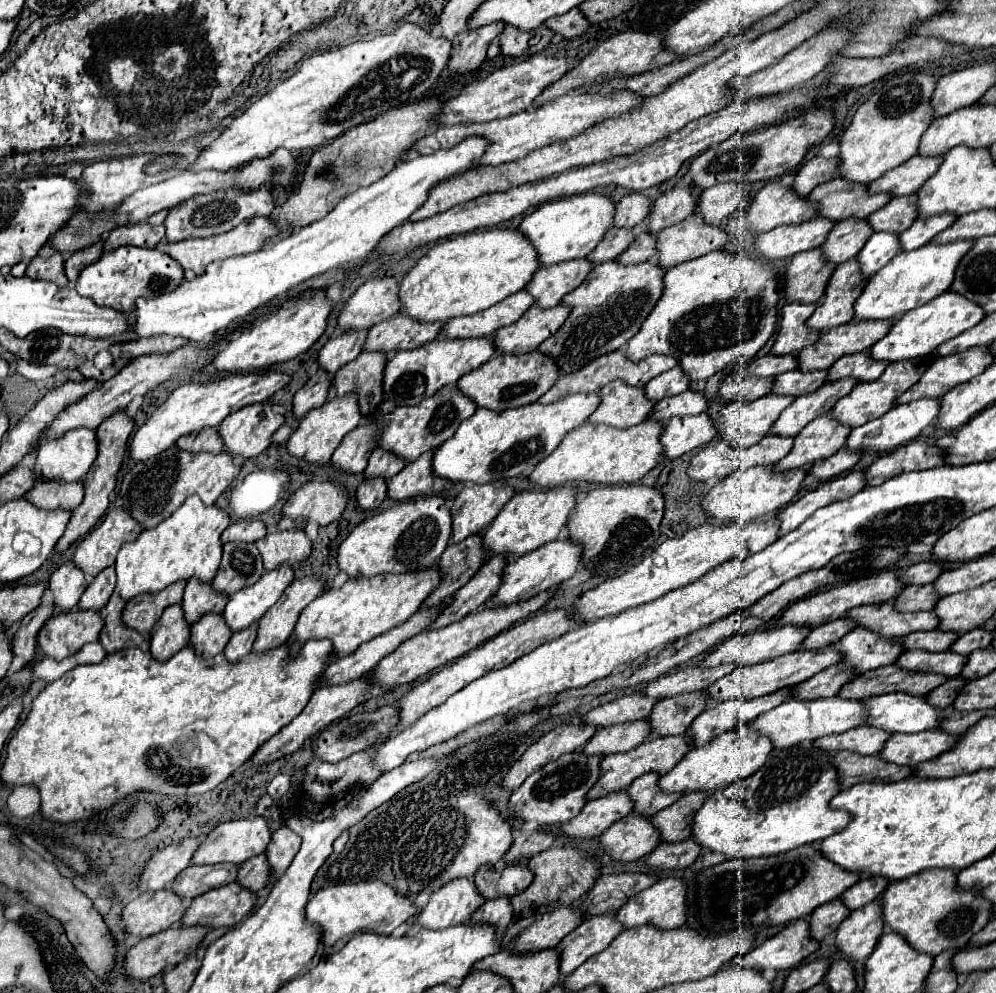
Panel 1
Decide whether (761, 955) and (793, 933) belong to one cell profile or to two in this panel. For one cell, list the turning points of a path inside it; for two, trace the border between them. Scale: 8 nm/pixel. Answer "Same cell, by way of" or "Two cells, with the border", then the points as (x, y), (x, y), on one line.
Same cell, by way of (775, 944)

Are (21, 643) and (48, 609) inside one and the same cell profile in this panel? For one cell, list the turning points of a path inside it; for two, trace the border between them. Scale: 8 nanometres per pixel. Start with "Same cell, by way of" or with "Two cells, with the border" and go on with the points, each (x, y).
Same cell, by way of (22, 641)

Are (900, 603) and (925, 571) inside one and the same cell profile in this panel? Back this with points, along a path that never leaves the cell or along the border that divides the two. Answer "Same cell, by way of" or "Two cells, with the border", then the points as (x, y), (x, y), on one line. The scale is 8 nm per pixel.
Two cells, with the border (906, 586), (925, 586), (926, 584), (934, 583)

